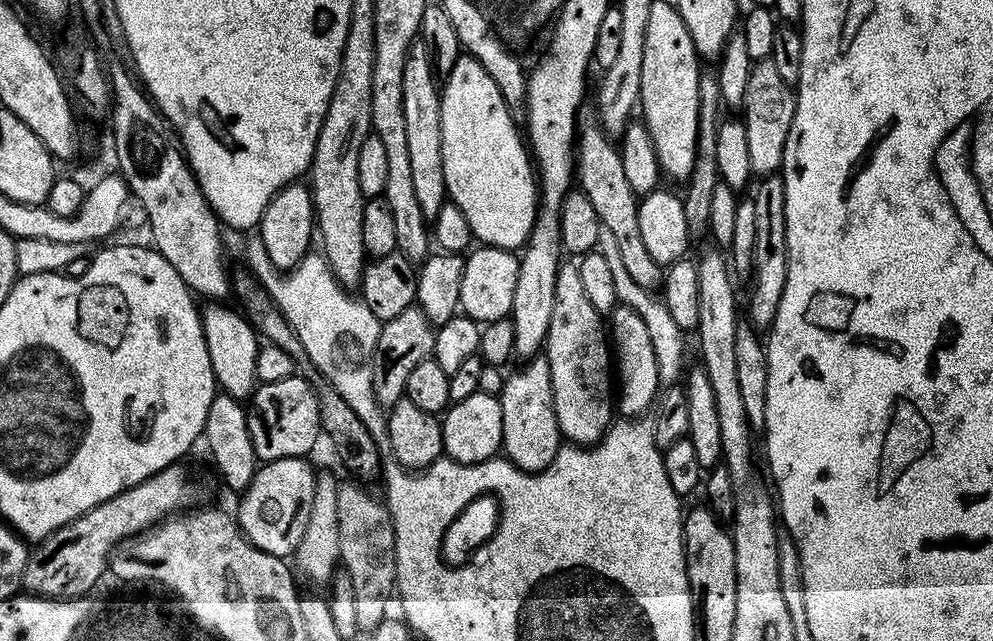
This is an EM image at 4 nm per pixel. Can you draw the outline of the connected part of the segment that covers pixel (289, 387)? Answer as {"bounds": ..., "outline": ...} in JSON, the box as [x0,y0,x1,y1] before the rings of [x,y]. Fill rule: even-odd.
{"bounds":[246,374,321,461],"outline":[[[293,374],[278,382],[260,384],[252,393],[246,411],[250,442],[254,442],[257,461],[307,457],[309,455],[307,452],[315,446],[316,439],[321,439],[318,398],[316,392],[301,376]]]}

